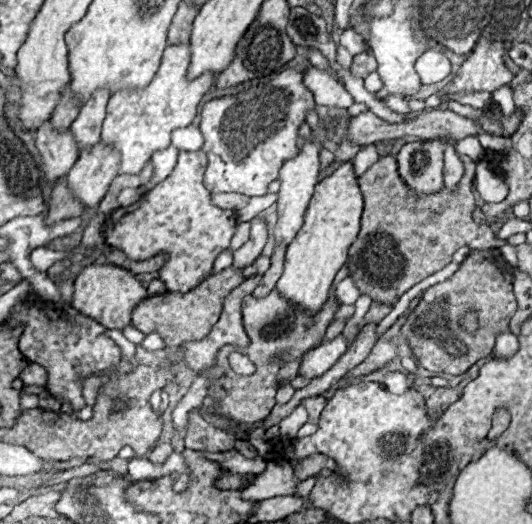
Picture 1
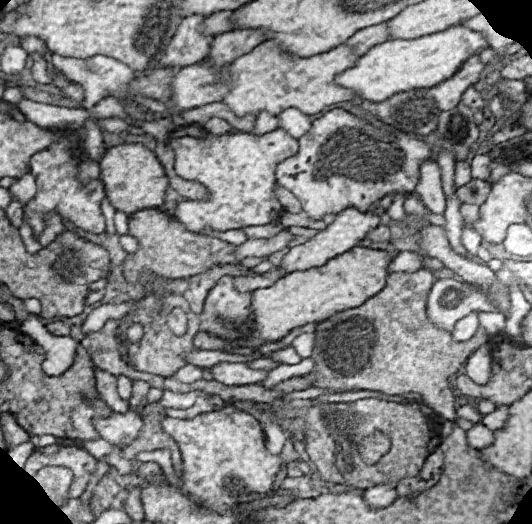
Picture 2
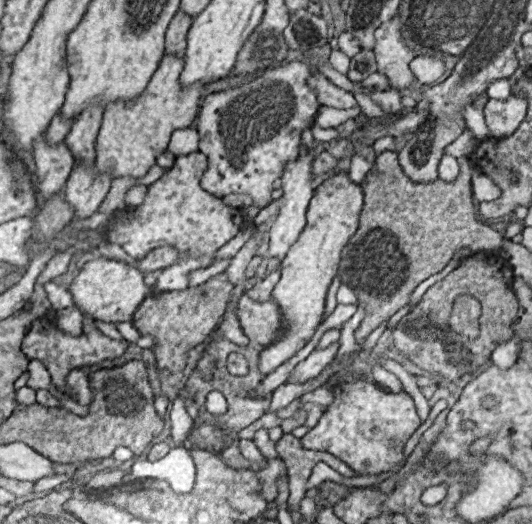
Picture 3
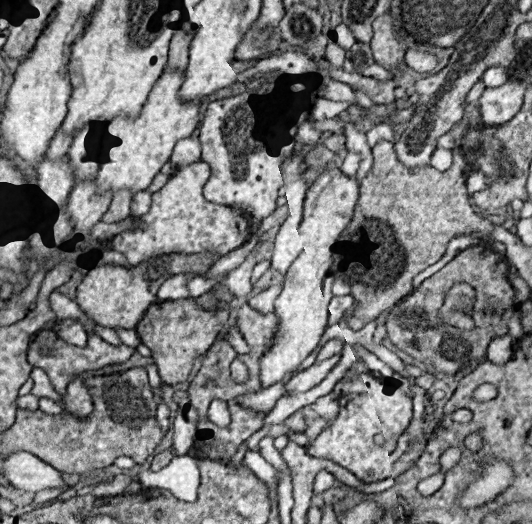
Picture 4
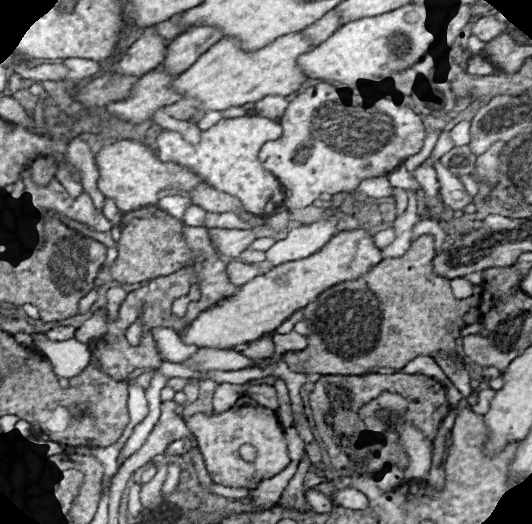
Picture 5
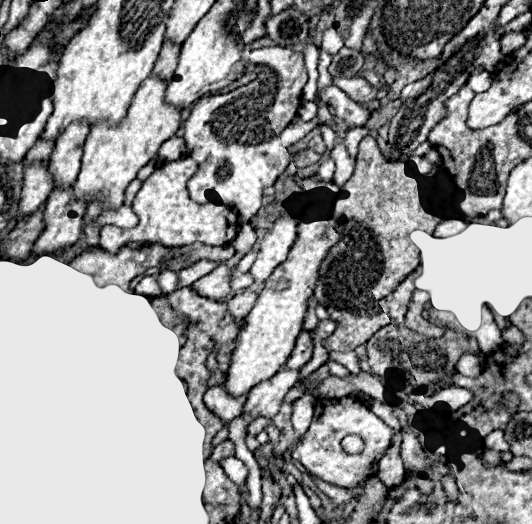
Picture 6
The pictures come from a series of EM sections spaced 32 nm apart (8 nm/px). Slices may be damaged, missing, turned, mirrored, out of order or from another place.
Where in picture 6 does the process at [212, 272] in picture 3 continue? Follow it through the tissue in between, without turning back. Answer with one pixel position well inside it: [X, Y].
[167, 280]

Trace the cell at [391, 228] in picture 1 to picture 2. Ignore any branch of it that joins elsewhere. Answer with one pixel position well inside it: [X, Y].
[388, 344]

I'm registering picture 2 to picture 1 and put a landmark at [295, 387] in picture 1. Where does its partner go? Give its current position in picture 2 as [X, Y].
[202, 376]

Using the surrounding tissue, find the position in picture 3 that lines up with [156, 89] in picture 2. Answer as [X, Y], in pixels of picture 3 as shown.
[62, 212]

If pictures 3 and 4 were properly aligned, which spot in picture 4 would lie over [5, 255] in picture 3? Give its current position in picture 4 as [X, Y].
[9, 264]

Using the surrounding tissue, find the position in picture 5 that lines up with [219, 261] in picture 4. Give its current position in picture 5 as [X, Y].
[231, 213]

